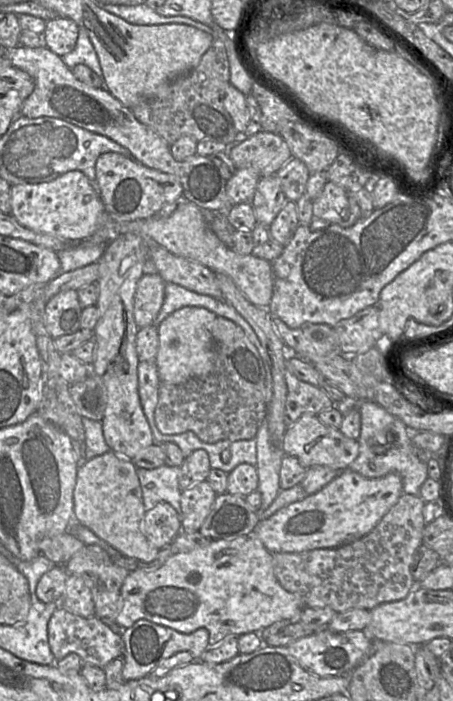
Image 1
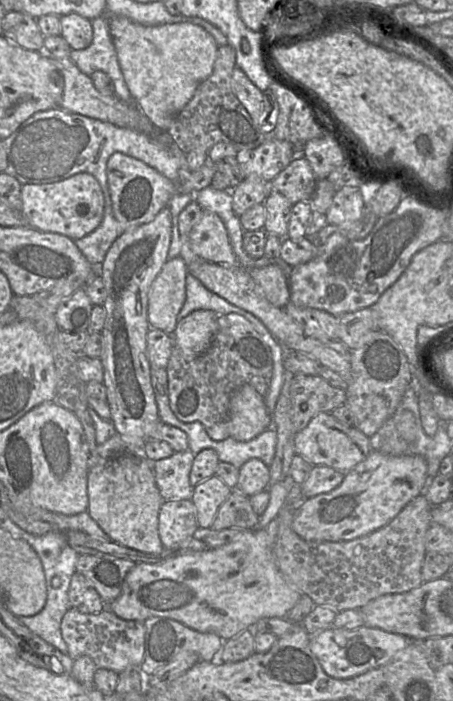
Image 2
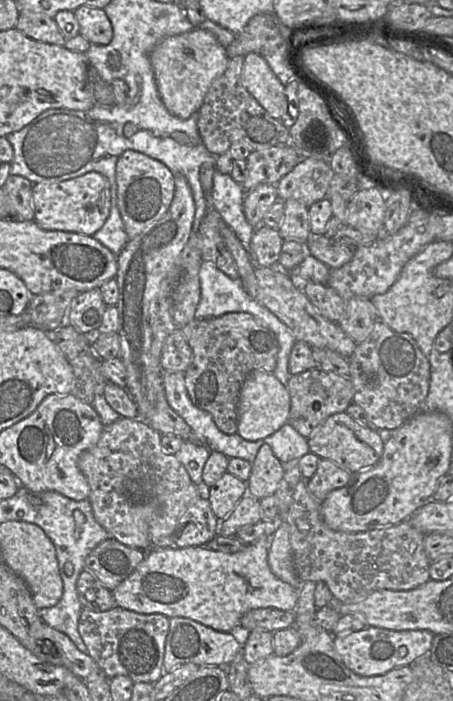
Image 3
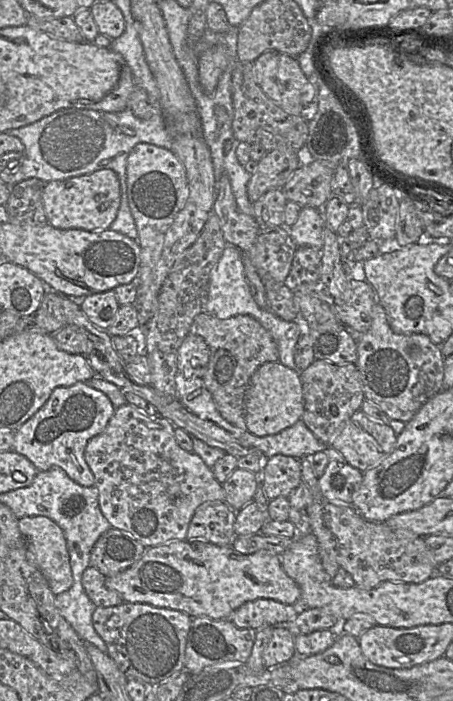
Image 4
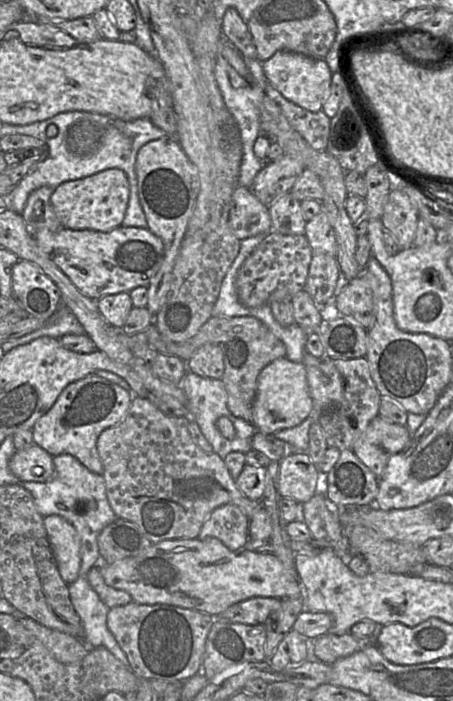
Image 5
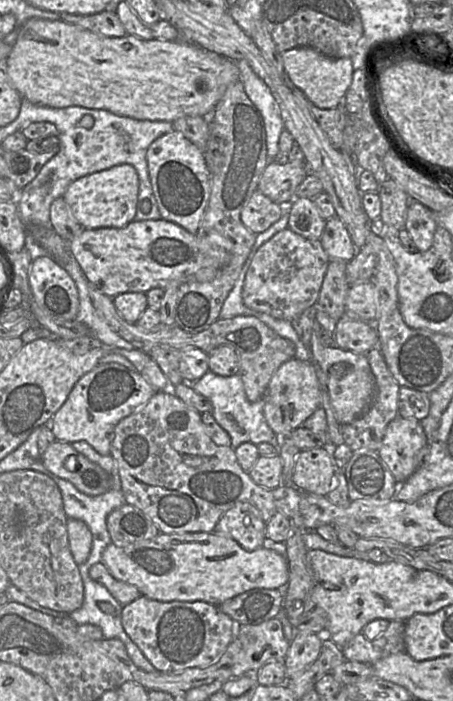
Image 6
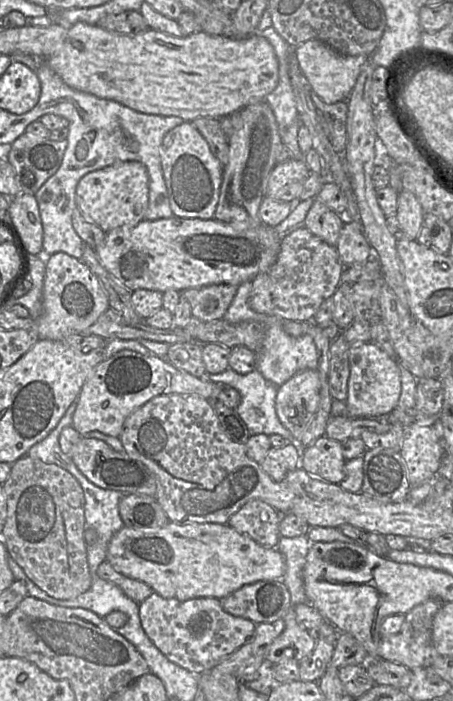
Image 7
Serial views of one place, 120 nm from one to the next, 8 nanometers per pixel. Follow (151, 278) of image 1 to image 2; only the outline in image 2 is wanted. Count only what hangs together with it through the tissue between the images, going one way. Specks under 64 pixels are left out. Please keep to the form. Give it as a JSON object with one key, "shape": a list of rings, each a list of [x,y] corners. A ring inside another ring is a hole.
{"shape":[[[181,255],[168,259],[148,293],[148,321],[152,329],[173,334],[186,300],[188,267]]]}

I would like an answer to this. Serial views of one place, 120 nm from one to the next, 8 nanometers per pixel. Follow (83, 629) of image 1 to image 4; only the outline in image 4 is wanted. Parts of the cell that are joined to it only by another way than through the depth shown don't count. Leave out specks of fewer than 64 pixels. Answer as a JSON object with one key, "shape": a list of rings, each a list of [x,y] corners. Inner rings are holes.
{"shape":[[[142,603],[96,608],[92,623],[107,646],[106,654],[127,680],[158,684],[184,670],[185,649],[192,617],[186,613]]]}

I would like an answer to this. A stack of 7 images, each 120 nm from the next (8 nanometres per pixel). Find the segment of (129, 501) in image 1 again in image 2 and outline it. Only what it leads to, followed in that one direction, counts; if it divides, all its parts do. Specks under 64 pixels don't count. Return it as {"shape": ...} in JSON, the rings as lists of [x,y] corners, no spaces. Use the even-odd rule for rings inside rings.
{"shape":[[[123,454],[91,467],[87,512],[110,540],[142,553],[159,554],[164,550],[158,531],[159,511],[165,500],[155,484],[152,463],[143,455]]]}

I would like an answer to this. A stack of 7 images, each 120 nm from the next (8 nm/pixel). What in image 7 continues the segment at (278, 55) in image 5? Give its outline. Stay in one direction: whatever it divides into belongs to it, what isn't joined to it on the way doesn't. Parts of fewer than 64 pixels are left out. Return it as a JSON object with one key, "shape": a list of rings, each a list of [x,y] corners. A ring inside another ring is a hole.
{"shape":[[[309,40],[297,45],[294,54],[312,93],[328,104],[347,100],[362,68],[368,62],[367,56],[342,55],[321,40]]]}

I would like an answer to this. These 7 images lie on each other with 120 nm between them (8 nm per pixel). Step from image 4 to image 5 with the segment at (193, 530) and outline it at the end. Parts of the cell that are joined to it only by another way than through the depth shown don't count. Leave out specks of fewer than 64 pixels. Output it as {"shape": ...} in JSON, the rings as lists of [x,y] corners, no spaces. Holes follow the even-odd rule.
{"shape":[[[238,506],[216,508],[205,520],[198,538],[217,538],[232,551],[245,550],[249,542],[249,517]]]}

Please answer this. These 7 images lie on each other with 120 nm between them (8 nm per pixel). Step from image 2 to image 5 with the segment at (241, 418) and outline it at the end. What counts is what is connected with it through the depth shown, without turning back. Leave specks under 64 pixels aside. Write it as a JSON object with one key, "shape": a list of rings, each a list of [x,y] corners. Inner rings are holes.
{"shape":[[[286,357],[268,364],[259,374],[257,393],[253,403],[252,423],[257,432],[275,434],[280,430],[295,427],[308,418],[313,410],[306,368],[303,363],[296,363]]]}

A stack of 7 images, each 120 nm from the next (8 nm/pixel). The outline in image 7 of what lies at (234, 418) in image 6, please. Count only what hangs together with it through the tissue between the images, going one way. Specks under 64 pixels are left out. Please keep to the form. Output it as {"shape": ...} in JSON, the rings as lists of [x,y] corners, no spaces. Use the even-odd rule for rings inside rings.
{"shape":[[[256,369],[252,372],[240,374],[231,370],[225,370],[214,375],[207,375],[209,380],[236,390],[240,395],[240,402],[234,409],[245,423],[250,436],[257,434],[275,435],[278,434],[292,441],[292,434],[279,421],[275,410],[275,399],[277,386],[267,381]]]}

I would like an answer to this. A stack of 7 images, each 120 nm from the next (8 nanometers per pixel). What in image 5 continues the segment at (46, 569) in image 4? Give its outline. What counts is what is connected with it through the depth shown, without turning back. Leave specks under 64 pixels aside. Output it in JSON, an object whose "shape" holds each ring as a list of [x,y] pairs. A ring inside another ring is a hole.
{"shape":[[[46,516],[44,527],[59,574],[63,581],[71,585],[81,566],[80,540],[76,529],[60,516]]]}

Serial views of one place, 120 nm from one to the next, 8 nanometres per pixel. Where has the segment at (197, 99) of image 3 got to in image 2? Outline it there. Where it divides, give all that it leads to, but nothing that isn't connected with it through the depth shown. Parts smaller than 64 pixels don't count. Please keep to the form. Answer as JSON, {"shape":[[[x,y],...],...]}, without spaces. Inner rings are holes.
{"shape":[[[112,17],[109,30],[136,106],[158,131],[167,130],[199,84],[212,74],[218,43],[203,27],[190,22],[143,25],[126,17]]]}

